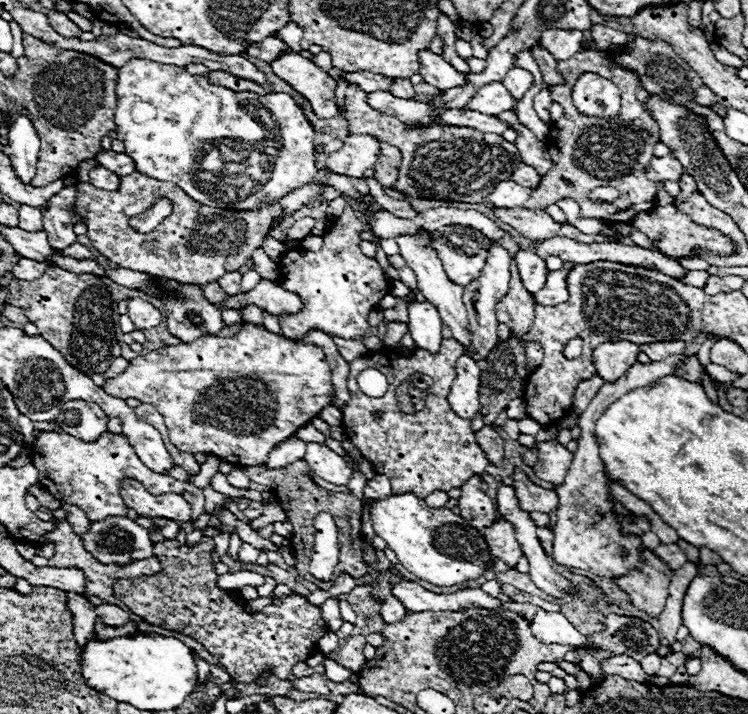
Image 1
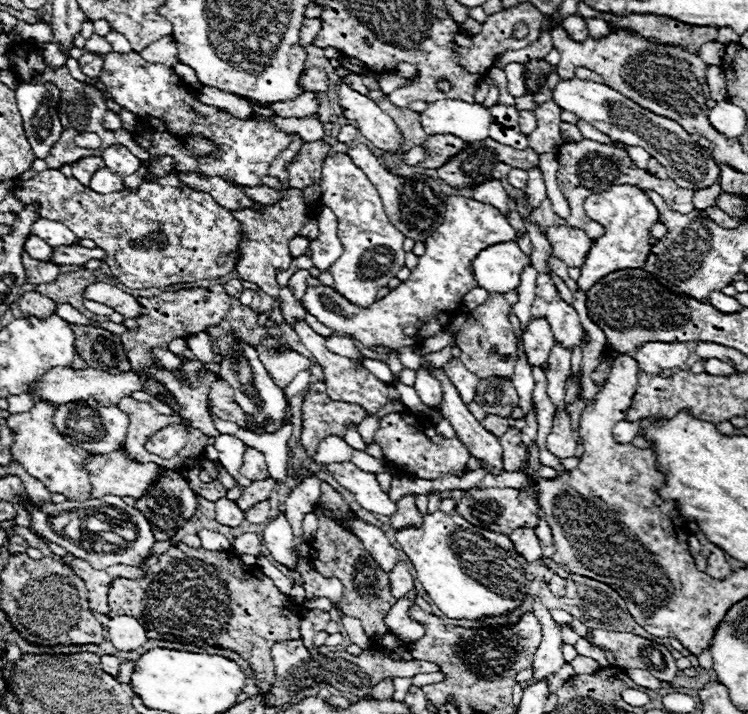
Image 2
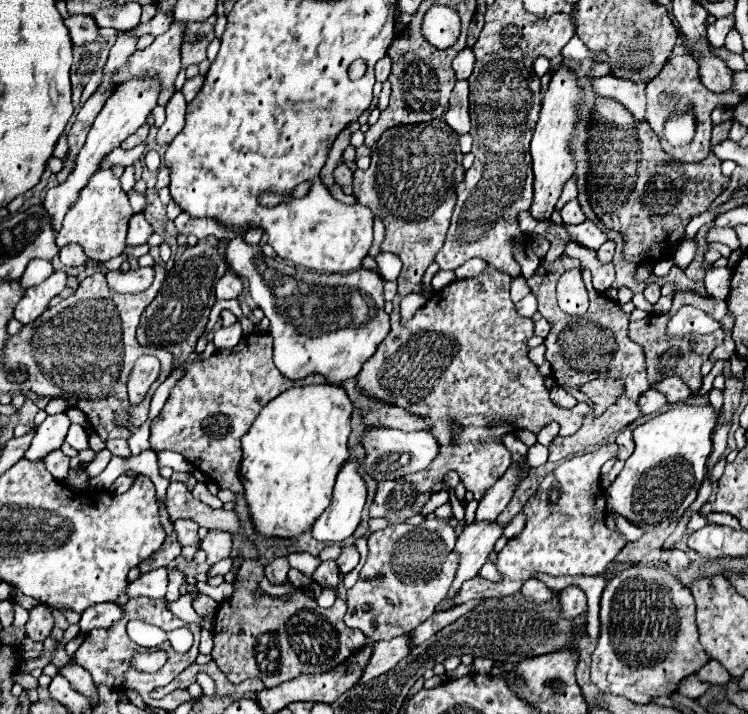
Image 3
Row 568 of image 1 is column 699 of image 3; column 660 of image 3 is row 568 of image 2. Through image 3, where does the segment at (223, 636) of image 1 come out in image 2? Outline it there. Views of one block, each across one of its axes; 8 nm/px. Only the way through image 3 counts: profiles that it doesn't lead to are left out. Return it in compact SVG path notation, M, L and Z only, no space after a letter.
M176 544L170 546L168 552L164 554L154 554L148 558L146 562L146 576L142 580L126 580L126 578L116 578L110 582L110 592L108 592L108 604L110 604L110 614L108 616L118 616L118 614L128 614L128 616L136 616L136 620L140 620L140 624L144 624L146 636L152 640L170 640L170 642L182 642L182 644L194 644L204 648L204 644L208 646L216 646L216 648L226 648L236 652L240 658L250 662L252 674L254 674L254 682L258 688L268 690L272 686L272 676L274 676L274 666L272 666L272 658L270 658L270 646L278 640L298 640L300 638L300 616L284 616L282 608L290 606L290 600L286 594L282 594L268 576L264 576L260 572L260 568L248 566L244 564L240 558L236 558L232 552L210 552L210 550L200 550L200 548L190 548L186 544Z

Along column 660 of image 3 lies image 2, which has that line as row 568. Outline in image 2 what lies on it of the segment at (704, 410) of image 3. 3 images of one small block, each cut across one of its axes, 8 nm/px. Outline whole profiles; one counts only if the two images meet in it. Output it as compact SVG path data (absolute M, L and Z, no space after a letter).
M432 512L422 516L424 522L420 528L408 526L402 530L396 530L396 542L400 544L400 550L408 556L410 564L416 570L416 580L424 586L432 602L448 616L448 618L482 618L482 616L500 616L506 612L512 612L520 606L524 596L530 590L532 574L528 570L528 562L514 550L514 544L508 540L508 536L498 532L488 532L486 528L476 528L468 520L464 520L458 514L446 514L446 512Z

